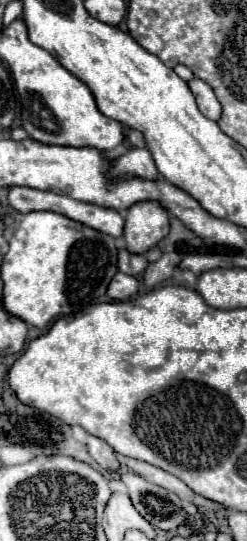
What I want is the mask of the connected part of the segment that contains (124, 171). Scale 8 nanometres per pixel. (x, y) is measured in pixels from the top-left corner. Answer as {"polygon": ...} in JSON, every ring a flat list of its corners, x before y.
{"polygon":[[130,149,122,157,116,159,114,167,110,169,110,177,146,177,156,179,158,171,152,161,148,149]]}

